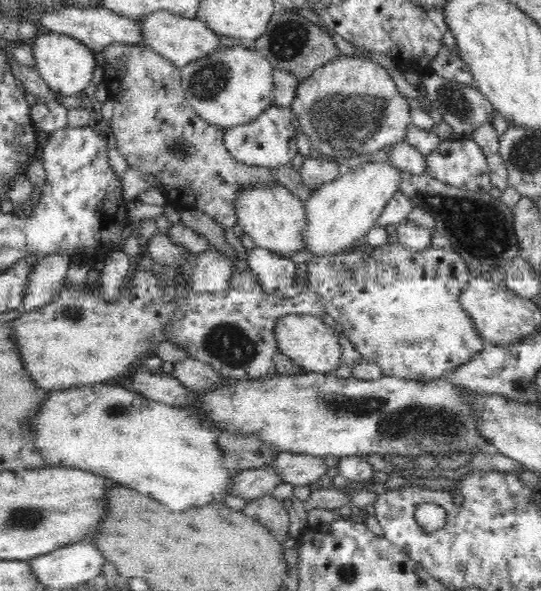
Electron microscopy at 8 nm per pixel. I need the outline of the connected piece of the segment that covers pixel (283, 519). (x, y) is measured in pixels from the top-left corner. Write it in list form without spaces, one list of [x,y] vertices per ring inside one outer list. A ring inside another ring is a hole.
[[[272,495],[250,500],[244,509],[244,514],[262,522],[264,526],[270,528],[276,537],[286,537],[290,529],[290,510],[284,508],[281,501]]]

